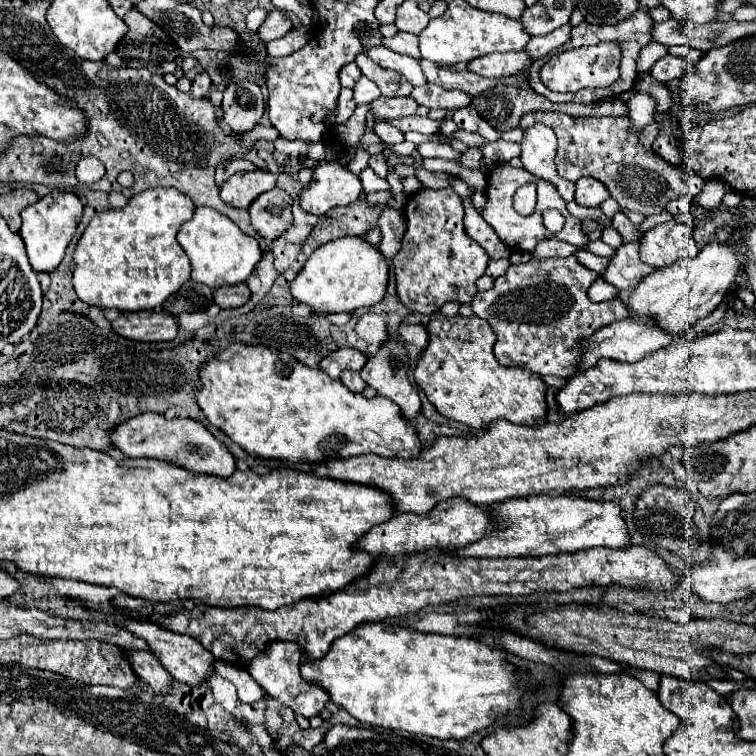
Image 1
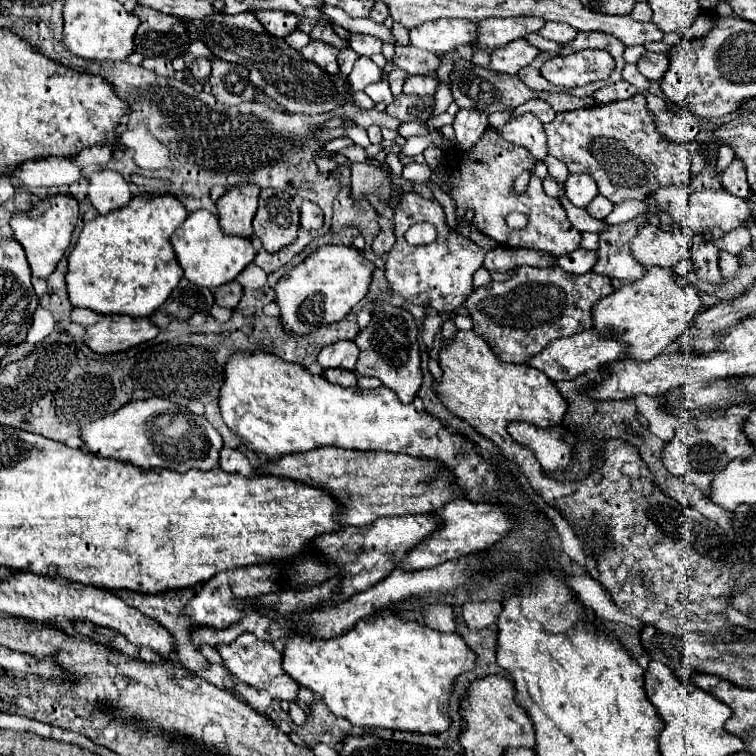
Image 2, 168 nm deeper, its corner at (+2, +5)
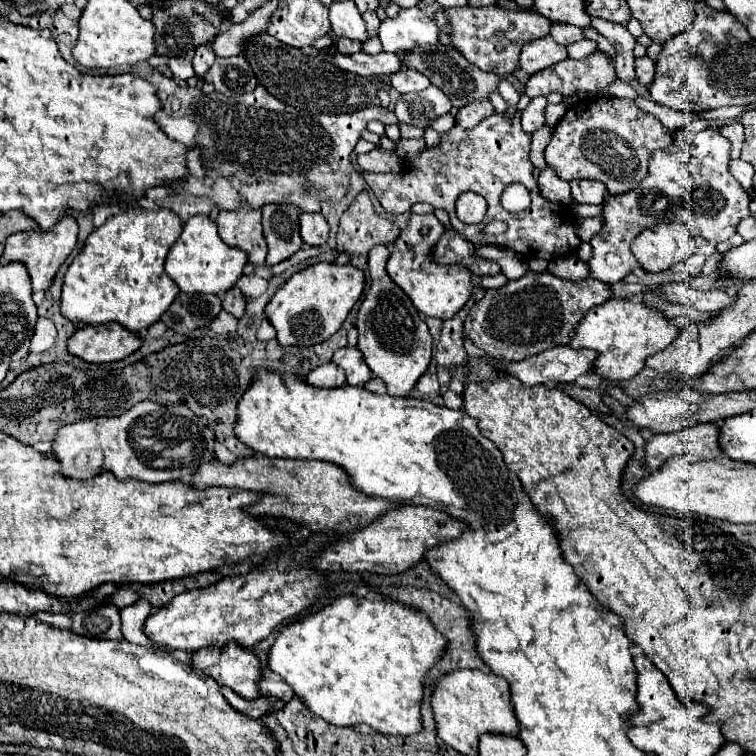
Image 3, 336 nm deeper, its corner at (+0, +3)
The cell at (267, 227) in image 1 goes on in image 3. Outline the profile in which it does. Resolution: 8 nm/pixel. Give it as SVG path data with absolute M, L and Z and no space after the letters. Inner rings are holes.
M265 204L263 236L269 248L267 266L279 264L295 254L303 240L299 234L299 210L293 204Z

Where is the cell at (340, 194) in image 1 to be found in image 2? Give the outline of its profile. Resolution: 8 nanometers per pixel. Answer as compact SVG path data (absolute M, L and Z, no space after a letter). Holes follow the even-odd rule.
M303 202L299 206L299 212L301 212L301 228L305 230L317 230L323 226L323 212L317 204L309 204L309 202Z

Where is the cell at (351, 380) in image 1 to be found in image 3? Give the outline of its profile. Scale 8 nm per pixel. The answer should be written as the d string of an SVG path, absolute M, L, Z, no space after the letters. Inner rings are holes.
M325 364L325 366L319 366L317 370L309 372L305 376L305 380L311 384L311 386L317 386L317 388L339 388L339 386L345 386L345 372L341 368L337 368L335 364Z

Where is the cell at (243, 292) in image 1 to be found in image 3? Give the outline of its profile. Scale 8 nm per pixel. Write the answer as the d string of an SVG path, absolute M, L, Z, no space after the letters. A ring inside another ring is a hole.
M237 286L229 288L225 294L223 294L223 310L233 314L235 318L241 318L243 312L245 312L245 296L241 294L241 290Z

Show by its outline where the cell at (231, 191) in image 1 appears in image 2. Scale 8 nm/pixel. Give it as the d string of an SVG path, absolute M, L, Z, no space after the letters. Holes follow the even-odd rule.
M245 184L239 188L229 188L217 202L219 224L223 232L231 236L251 238L253 226L251 220L257 212L257 196L259 188L255 184Z

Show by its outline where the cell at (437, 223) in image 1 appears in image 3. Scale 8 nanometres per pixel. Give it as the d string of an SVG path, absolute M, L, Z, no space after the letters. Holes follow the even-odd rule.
M433 212L411 214L407 228L401 230L399 238L391 246L387 274L411 298L413 306L419 312L423 312L425 316L447 320L453 318L471 298L473 274L469 274L469 270L461 270L461 266L437 266L437 262L429 258L429 250L433 250L433 242L437 242L441 234L443 234L443 224L435 218ZM421 228L429 228L429 234L421 236L419 234Z

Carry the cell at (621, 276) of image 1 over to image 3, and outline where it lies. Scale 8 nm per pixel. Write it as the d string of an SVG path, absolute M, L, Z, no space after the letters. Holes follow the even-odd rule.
M677 130L673 146L651 156L649 176L639 188L621 196L609 196L603 202L605 226L591 240L591 278L609 284L621 282L637 266L637 260L629 250L631 240L651 224L681 222L693 236L713 242L727 242L729 236L735 234L739 220L749 216L751 202L747 192L729 172L729 150L731 142L719 132L703 130L693 136L687 130Z

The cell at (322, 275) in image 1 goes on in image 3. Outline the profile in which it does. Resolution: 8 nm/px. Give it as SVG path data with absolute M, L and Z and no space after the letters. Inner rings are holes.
M317 262L293 274L265 306L265 316L277 330L281 346L313 346L327 340L345 322L351 308L361 298L365 274L351 264Z

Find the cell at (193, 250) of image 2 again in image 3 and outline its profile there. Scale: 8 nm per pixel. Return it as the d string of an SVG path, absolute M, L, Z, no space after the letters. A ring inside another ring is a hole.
M191 216L179 240L171 246L165 262L165 272L177 282L181 292L197 292L197 294L219 294L227 292L243 274L247 258L243 250L235 246L227 246L219 232L217 224L209 216Z

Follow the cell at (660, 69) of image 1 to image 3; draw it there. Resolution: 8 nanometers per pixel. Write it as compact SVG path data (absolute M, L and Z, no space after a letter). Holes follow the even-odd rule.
M649 56L635 58L635 72L637 72L637 80L643 86L649 86L649 82L653 82L653 74L655 74L655 60Z

